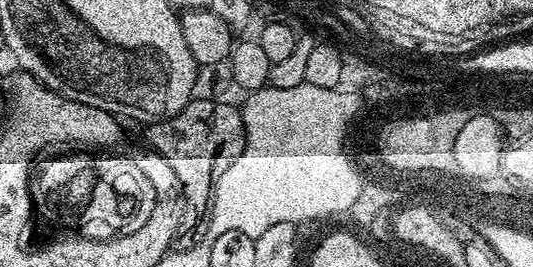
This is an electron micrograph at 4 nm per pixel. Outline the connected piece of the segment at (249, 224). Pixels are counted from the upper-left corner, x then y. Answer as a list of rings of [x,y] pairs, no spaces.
[[[306,85],[286,90],[266,88],[250,93],[248,101],[243,106],[245,150],[233,161],[231,168],[227,168],[227,172],[223,172],[223,176],[219,176],[219,180],[213,185],[213,200],[207,214],[208,237],[215,239],[223,236],[223,232],[243,232],[243,236],[256,240],[263,232],[267,232],[267,228],[271,228],[271,224],[283,224],[284,222],[302,224],[301,222],[309,222],[312,218],[332,219],[335,211],[341,210],[342,204],[352,202],[352,197],[355,196],[354,182],[351,172],[348,171],[348,163],[345,162],[346,157],[341,155],[341,129],[342,123],[349,119],[349,109],[354,105],[353,98],[341,98],[336,90]]]

